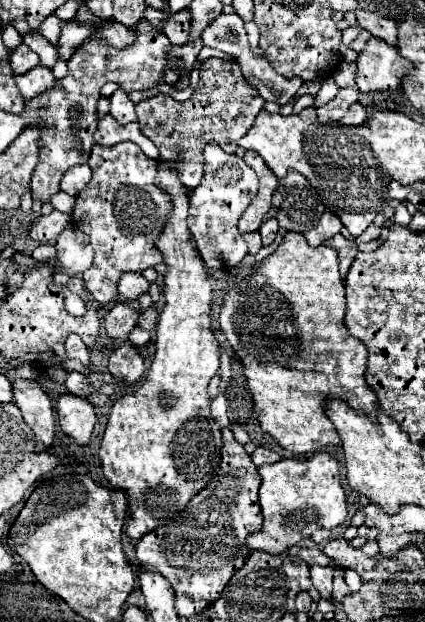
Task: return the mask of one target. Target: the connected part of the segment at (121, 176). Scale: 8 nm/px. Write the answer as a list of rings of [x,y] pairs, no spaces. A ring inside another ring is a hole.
[[[117,143],[115,147],[99,147],[95,145],[89,157],[89,167],[93,171],[93,179],[89,185],[77,195],[75,209],[71,213],[73,225],[81,229],[93,245],[95,259],[93,265],[83,271],[83,283],[91,297],[99,303],[111,303],[119,297],[117,281],[121,273],[125,271],[137,271],[141,273],[147,267],[155,267],[163,263],[163,255],[155,251],[155,239],[163,233],[163,227],[171,213],[171,197],[163,193],[159,187],[155,187],[155,175],[157,175],[157,161],[149,159],[135,143]]]

